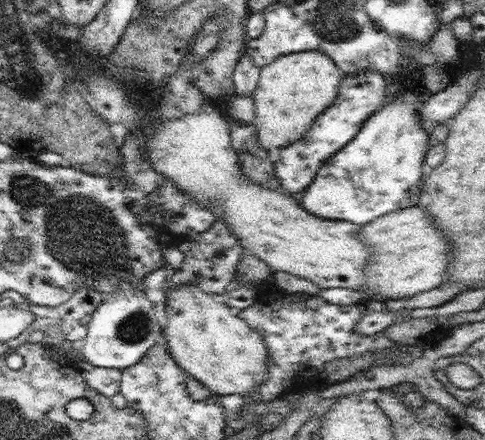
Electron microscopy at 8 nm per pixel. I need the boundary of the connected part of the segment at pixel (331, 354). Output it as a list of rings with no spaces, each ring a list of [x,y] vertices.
[[[270,278],[267,284],[261,286],[261,289],[259,289],[259,297],[258,301],[255,302],[253,305],[250,305],[247,309],[241,309],[236,310],[237,315],[249,325],[249,327],[252,327],[255,331],[258,331],[264,336],[264,342],[267,348],[267,379],[265,379],[265,383],[261,383],[255,387],[255,391],[251,391],[249,395],[242,395],[244,401],[243,406],[251,403],[251,404],[257,404],[259,402],[269,402],[273,401],[276,398],[282,398],[285,395],[289,395],[289,393],[307,393],[309,389],[316,389],[317,391],[321,391],[326,388],[326,385],[331,384],[325,384],[323,380],[321,380],[321,375],[323,375],[323,365],[329,363],[329,361],[339,361],[339,359],[349,359],[354,357],[362,356],[364,353],[367,352],[373,352],[374,356],[376,357],[375,362],[373,362],[373,365],[389,365],[389,362],[387,362],[386,357],[388,356],[388,353],[390,352],[390,349],[397,343],[394,343],[394,341],[391,341],[388,339],[388,337],[384,334],[384,331],[378,331],[375,335],[370,336],[363,336],[360,333],[356,332],[356,325],[358,324],[358,321],[361,319],[361,316],[365,313],[364,306],[359,304],[352,304],[352,305],[336,305],[328,303],[325,300],[319,300],[318,298],[309,295],[307,299],[303,300],[303,302],[297,302],[293,300],[293,294],[294,293],[286,293],[286,291],[282,291],[282,289],[278,289],[274,283],[270,283]]]

